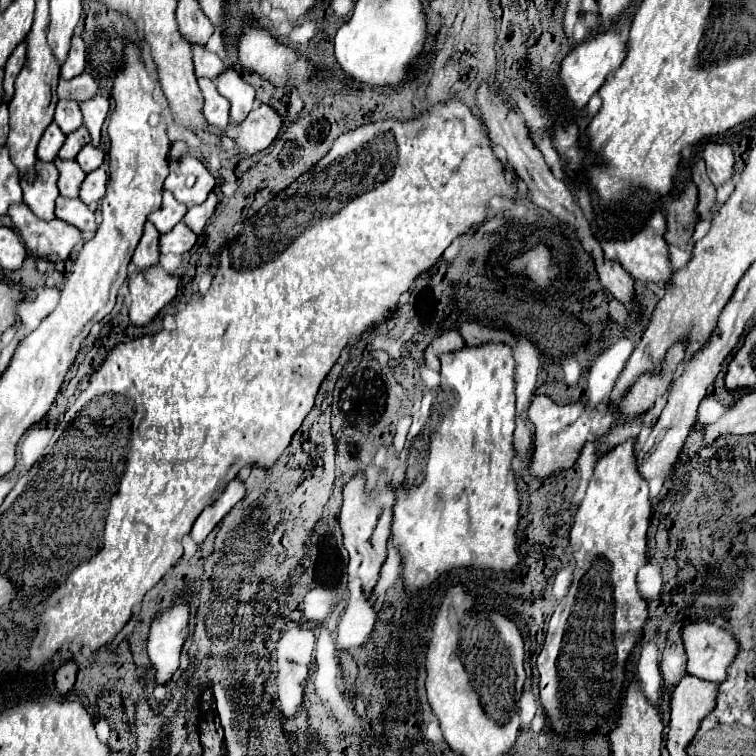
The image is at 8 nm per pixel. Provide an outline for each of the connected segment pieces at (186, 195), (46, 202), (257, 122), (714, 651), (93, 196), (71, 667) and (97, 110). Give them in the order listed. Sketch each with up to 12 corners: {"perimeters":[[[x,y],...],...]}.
{"perimeters":[[[202,160],[170,162],[164,188],[186,206],[202,204],[216,180]],[[38,162],[38,180],[20,182],[24,202],[38,218],[52,220],[58,170]],[[260,104],[242,124],[230,122],[226,136],[244,154],[272,144],[282,116]],[[700,620],[682,638],[688,674],[724,682],[738,654],[734,634]],[[106,168],[86,174],[80,200],[100,202],[106,190]],[[64,664],[54,674],[60,696],[66,696],[76,682],[76,664]],[[106,96],[80,102],[92,146],[100,146],[100,130],[110,110]]]}

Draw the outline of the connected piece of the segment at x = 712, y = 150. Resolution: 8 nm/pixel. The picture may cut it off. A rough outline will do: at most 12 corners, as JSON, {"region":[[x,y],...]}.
{"region":[[708,144],[706,170],[716,186],[734,176],[728,144]]}

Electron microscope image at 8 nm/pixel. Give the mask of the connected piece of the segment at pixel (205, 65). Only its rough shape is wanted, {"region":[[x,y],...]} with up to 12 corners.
{"region":[[192,46],[198,76],[216,80],[224,62],[204,46]]}

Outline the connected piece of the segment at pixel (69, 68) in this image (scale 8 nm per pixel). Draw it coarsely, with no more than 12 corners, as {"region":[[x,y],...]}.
{"region":[[74,36],[60,78],[70,80],[86,66],[82,36]]}

